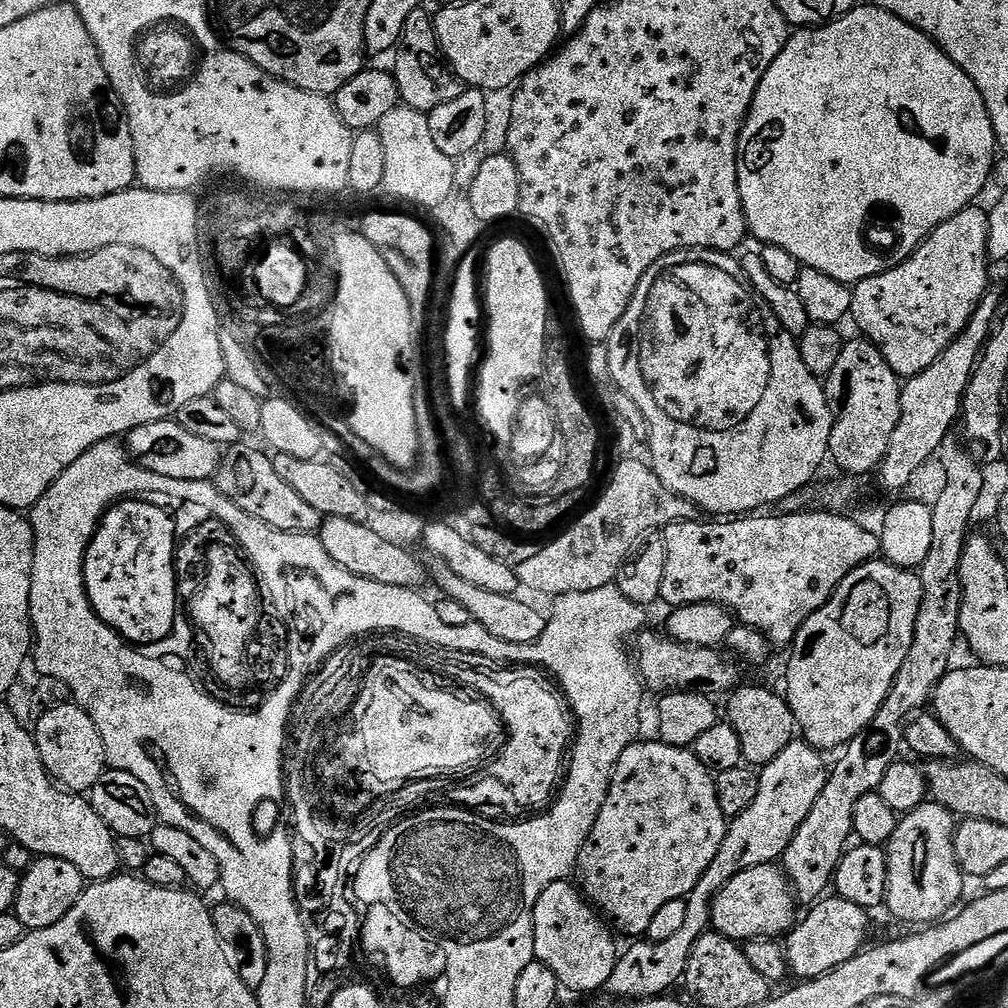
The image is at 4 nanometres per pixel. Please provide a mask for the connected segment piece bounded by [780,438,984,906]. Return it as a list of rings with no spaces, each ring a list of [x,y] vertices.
[[[949,438],[942,442],[938,453],[938,461],[944,467],[944,493],[937,498],[936,504],[931,505],[932,517],[934,518],[934,539],[930,541],[930,551],[926,553],[926,562],[922,562],[918,569],[918,575],[922,582],[922,606],[918,610],[918,622],[914,622],[914,642],[910,642],[910,654],[906,654],[906,662],[902,662],[902,667],[895,675],[891,684],[890,694],[879,708],[874,722],[862,734],[854,737],[840,754],[840,760],[831,767],[826,786],[818,796],[818,801],[814,802],[814,807],[806,820],[802,822],[798,832],[791,839],[790,846],[784,851],[781,857],[781,865],[789,883],[793,889],[793,895],[797,901],[804,906],[811,906],[817,903],[831,887],[836,875],[836,868],[844,856],[847,846],[853,837],[853,816],[854,808],[859,799],[866,794],[877,791],[882,779],[894,763],[899,759],[899,752],[904,746],[904,730],[908,720],[912,716],[923,711],[931,701],[931,696],[936,690],[938,682],[953,667],[951,660],[952,651],[956,648],[956,636],[961,635],[960,631],[960,611],[962,610],[962,598],[964,591],[960,585],[960,563],[964,553],[964,544],[967,542],[970,529],[968,523],[972,520],[972,515],[976,512],[976,503],[980,500],[980,495],[984,492],[984,476],[981,465],[968,451],[967,447],[959,439]]]

